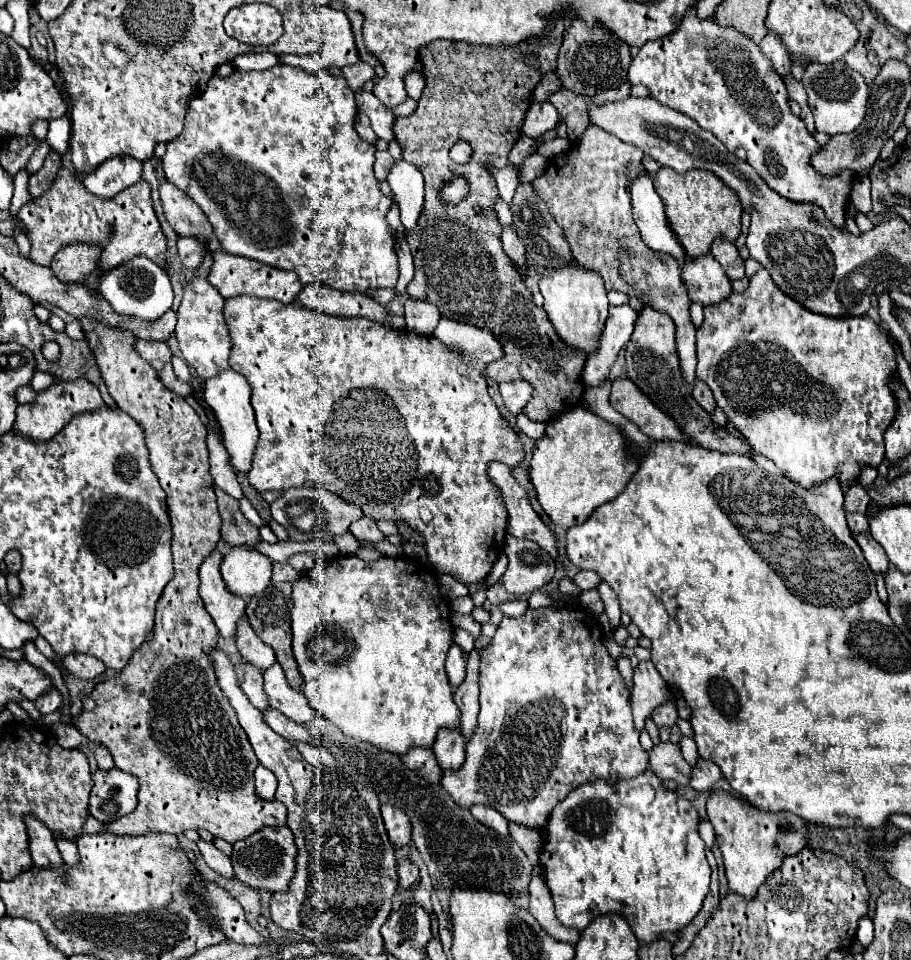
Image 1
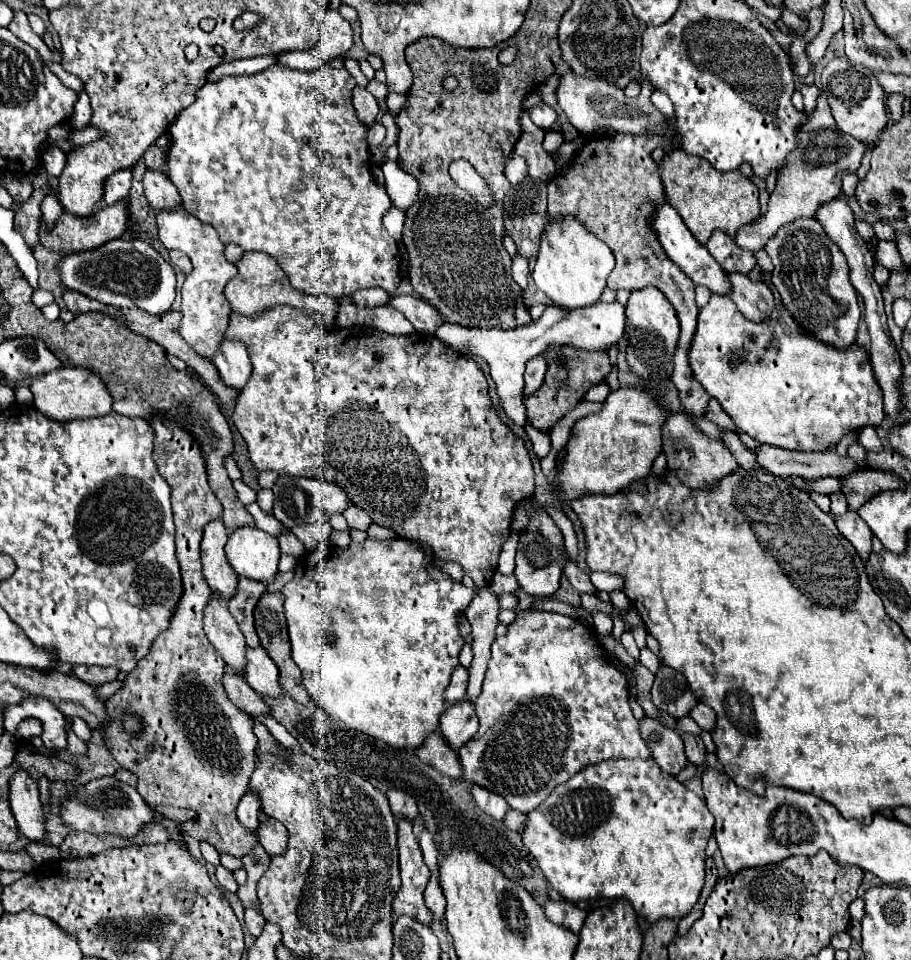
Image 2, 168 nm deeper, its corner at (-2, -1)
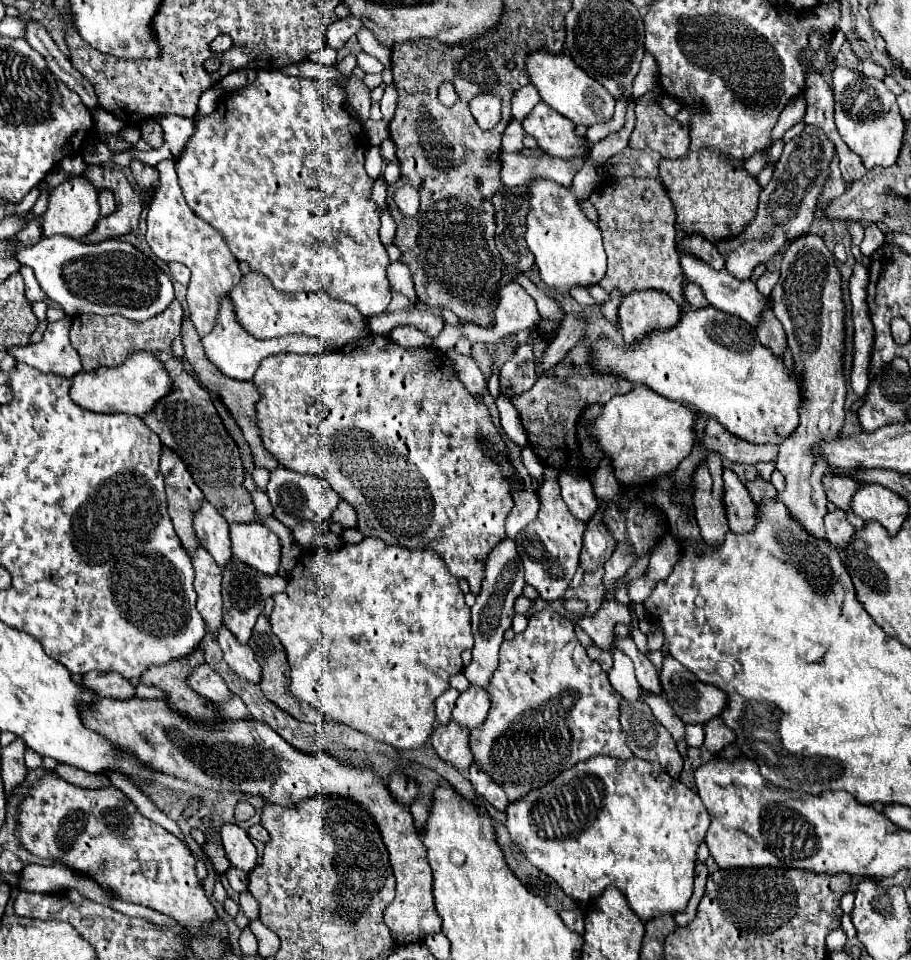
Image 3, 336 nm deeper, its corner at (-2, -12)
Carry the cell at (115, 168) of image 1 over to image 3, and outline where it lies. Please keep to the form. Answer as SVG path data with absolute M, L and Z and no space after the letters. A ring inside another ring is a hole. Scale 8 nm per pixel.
M101 190L99 192L99 206L101 206L101 216L109 216L111 212L115 212L115 198L113 192L109 190Z

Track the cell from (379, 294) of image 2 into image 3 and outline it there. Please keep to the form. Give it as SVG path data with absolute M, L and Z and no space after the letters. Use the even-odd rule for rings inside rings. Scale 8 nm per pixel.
M257 272L245 274L243 280L239 280L239 284L229 292L229 296L235 306L237 322L259 340L287 334L303 334L317 338L323 344L323 350L331 352L345 344L361 340L369 334L365 318L355 306L331 300L327 292L295 292L295 294L279 292L263 274Z

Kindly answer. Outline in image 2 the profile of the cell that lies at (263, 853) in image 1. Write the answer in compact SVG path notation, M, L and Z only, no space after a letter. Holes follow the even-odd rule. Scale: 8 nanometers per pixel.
M271 819L271 821L267 821L259 827L259 843L263 845L263 849L271 857L279 855L279 853L285 853L287 841L289 841L289 833L287 833L283 823Z

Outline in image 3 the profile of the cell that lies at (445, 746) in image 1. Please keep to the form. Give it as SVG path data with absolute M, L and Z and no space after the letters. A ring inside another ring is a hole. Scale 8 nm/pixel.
M471 684L457 698L457 706L453 710L453 720L467 726L469 730L473 730L473 728L481 726L483 720L487 718L489 704L491 704L491 698L485 692L485 688L475 688L475 684Z

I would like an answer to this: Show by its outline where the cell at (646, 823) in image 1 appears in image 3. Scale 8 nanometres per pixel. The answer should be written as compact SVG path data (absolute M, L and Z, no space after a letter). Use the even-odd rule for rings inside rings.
M593 756L591 760L579 762L575 768L561 772L551 784L523 796L523 800L515 800L515 804L509 802L505 816L505 826L519 852L551 876L567 896L577 902L591 902L603 894L603 888L615 884L641 920L675 914L687 906L693 892L697 848L711 822L695 790L679 782L679 778L667 776L657 760L649 762L637 756L631 760Z

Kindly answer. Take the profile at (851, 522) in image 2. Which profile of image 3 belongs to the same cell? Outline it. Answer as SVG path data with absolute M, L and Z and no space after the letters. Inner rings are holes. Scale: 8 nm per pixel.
M839 508L833 510L833 512L827 512L827 516L825 516L825 530L827 530L827 540L835 548L847 546L851 536L855 534L855 528L847 522L845 512L839 510Z

